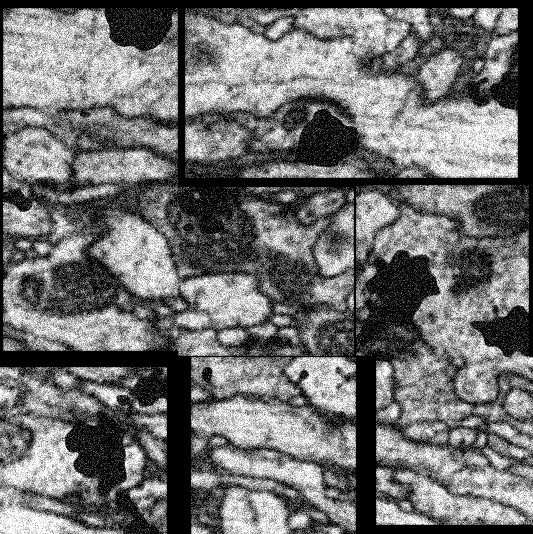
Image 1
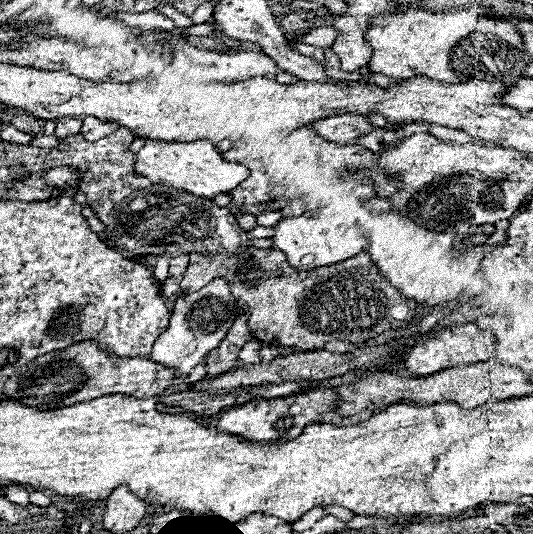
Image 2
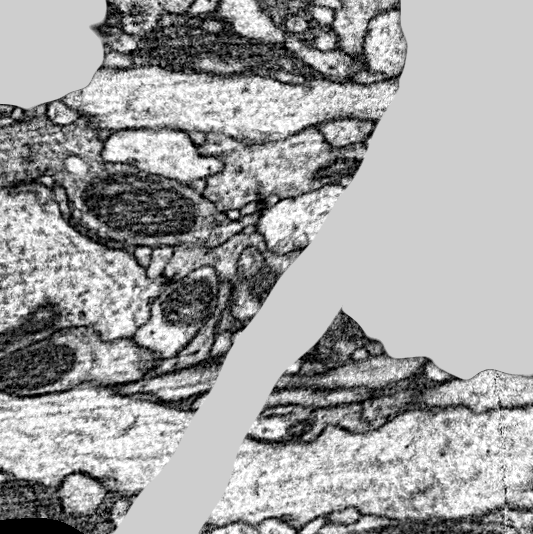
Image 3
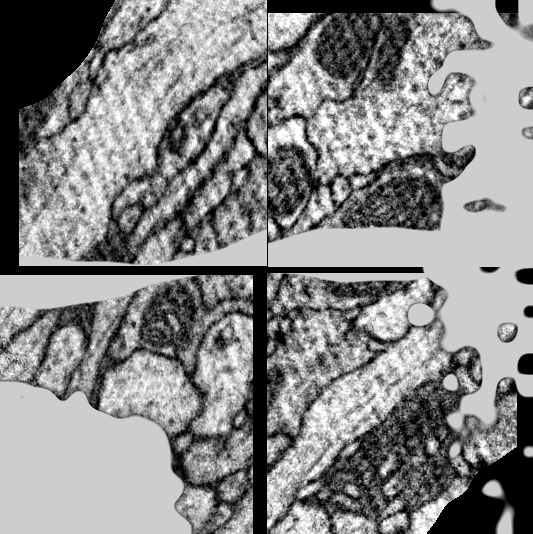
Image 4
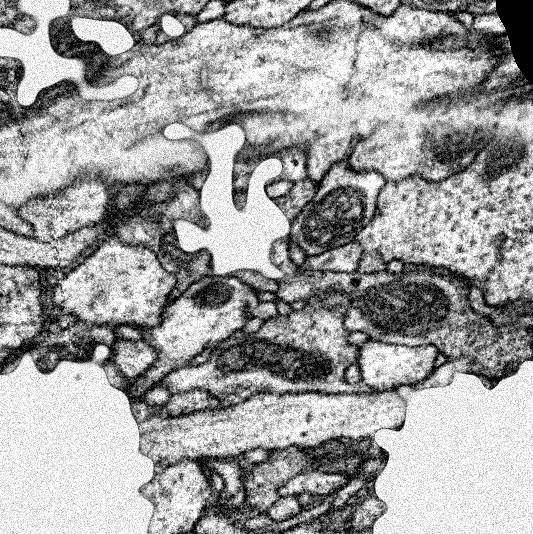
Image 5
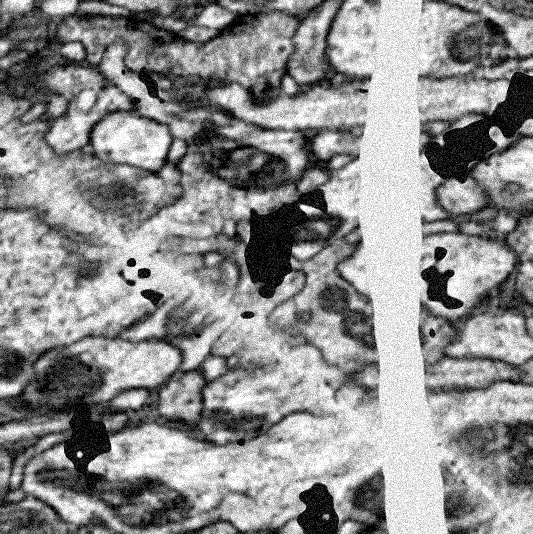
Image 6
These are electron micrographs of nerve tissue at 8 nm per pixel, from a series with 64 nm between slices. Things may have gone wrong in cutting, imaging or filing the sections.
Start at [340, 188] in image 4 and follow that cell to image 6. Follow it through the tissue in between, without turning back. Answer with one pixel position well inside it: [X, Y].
[231, 170]

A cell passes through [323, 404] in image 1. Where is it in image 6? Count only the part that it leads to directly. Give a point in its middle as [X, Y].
[121, 139]

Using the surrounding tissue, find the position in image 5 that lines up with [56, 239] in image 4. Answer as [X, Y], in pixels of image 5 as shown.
[74, 131]

